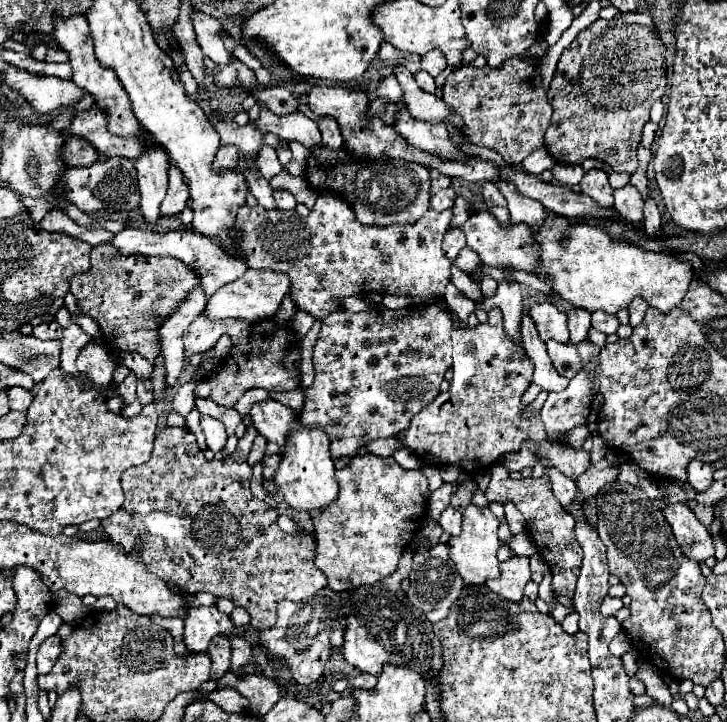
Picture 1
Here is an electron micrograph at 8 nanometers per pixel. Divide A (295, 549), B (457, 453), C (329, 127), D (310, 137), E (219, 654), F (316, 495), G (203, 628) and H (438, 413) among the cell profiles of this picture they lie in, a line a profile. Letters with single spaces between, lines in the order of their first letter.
A
B H
C
D
E
F
G

